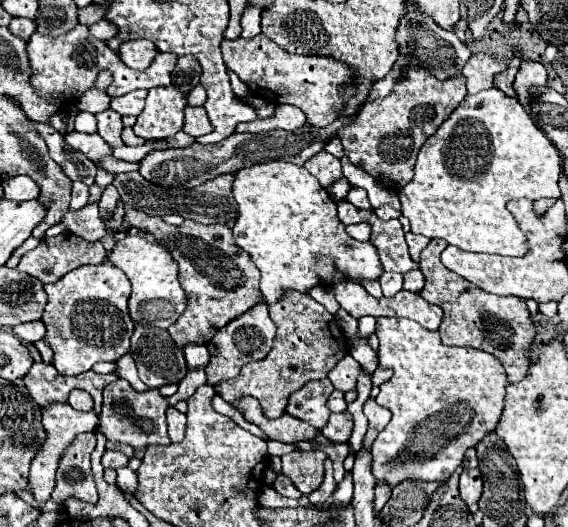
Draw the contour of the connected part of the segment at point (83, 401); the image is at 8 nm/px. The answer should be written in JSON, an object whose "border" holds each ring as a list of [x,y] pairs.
{"border":[[[73,389],[69,395],[68,403],[79,411],[88,411],[94,406],[90,394],[82,389]]]}

